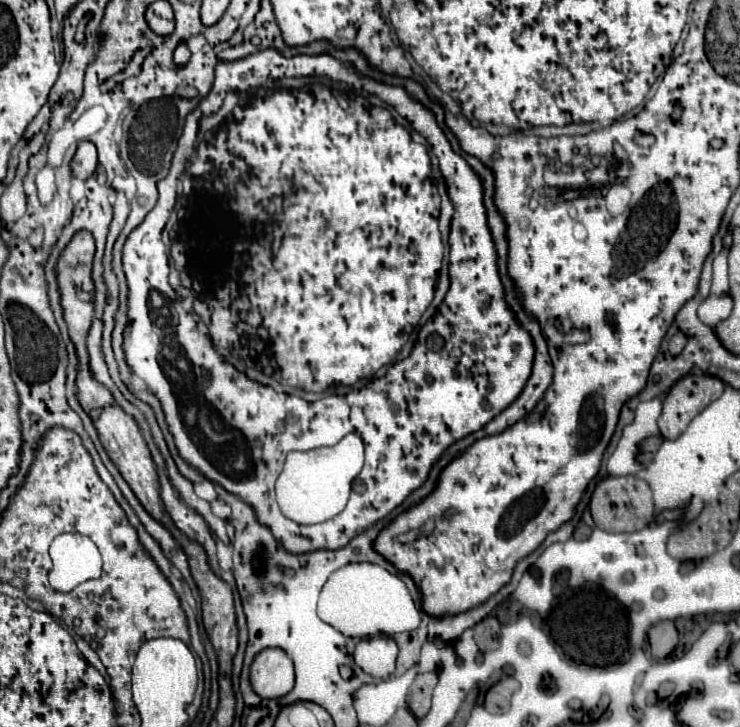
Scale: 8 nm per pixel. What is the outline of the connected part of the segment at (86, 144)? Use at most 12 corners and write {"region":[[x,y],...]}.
{"region":[[81,141],[71,159],[71,173],[87,179],[97,169],[97,149]]}

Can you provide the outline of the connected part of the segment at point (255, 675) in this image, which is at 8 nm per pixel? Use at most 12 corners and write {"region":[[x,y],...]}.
{"region":[[263,649],[251,665],[253,691],[263,699],[295,685],[283,649]]}

